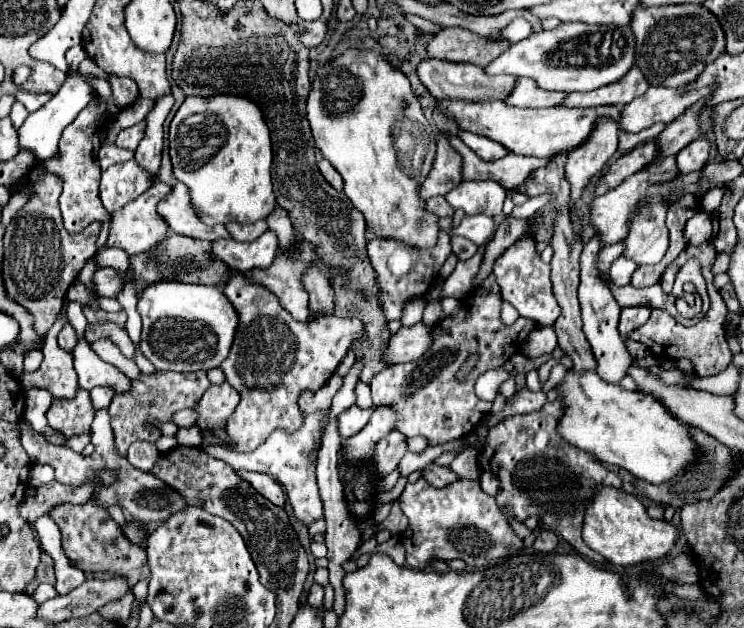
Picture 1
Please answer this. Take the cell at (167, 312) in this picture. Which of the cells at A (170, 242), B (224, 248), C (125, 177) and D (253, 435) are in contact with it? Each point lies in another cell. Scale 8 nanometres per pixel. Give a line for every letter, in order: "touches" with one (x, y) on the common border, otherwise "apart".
A: touches (181, 282)
B: apart
C: apart
D: touches (237, 323)

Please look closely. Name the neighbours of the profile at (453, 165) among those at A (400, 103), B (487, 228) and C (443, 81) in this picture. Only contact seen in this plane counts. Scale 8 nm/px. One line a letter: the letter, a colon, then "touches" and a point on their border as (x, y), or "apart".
A: touches (429, 169)
B: apart
C: apart

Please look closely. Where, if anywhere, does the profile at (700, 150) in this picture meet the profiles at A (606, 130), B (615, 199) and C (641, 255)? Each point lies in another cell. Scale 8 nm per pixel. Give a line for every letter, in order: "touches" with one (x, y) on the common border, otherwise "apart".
A: apart
B: touches (676, 165)
C: touches (691, 172)

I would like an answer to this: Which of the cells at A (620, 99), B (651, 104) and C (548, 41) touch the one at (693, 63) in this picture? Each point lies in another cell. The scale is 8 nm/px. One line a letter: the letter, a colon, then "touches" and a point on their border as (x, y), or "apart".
A: touches (642, 73)
B: touches (666, 86)
C: touches (636, 43)

